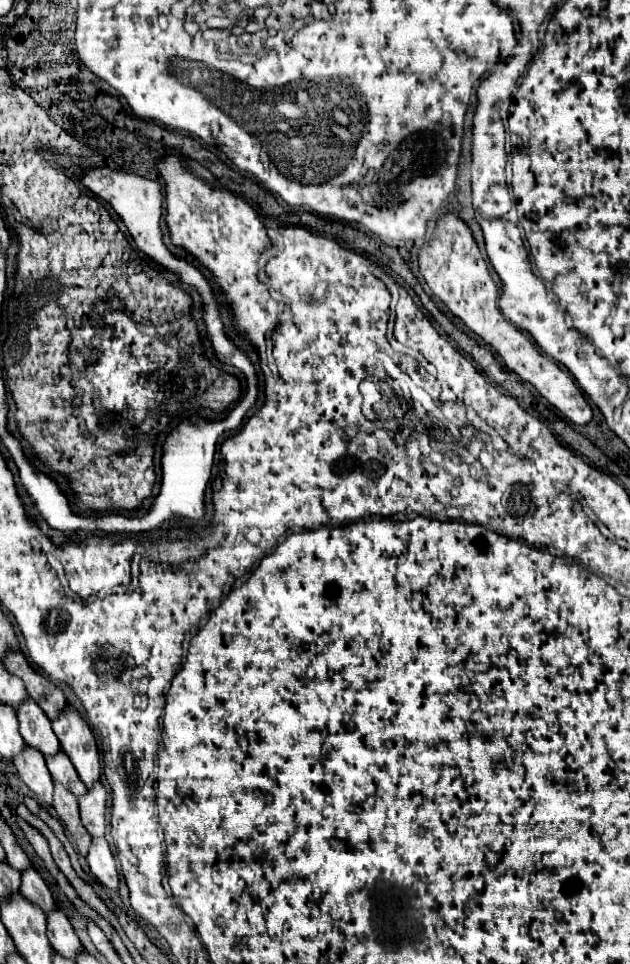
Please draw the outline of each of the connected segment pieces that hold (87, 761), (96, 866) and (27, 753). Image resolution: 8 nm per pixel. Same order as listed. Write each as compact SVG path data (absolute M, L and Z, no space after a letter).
M68 706L68 710L64 710L64 718L58 718L52 728L60 740L62 750L74 764L80 780L86 784L86 788L92 788L102 776L102 766L90 726L72 706Z
M102 838L100 842L92 842L90 852L88 852L88 864L90 864L90 872L94 874L94 878L98 880L100 886L108 888L110 892L118 894L118 886L120 886L120 876L116 870L116 862L114 856L110 852L108 842Z
M24 746L24 754L18 754L14 758L14 766L16 766L22 782L36 794L38 802L46 810L50 810L52 808L52 796L54 796L54 782L50 778L48 768L46 768L44 756L38 750Z

